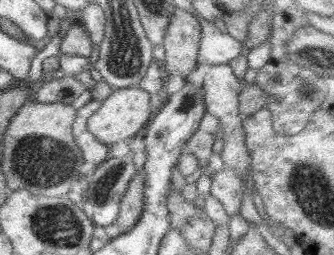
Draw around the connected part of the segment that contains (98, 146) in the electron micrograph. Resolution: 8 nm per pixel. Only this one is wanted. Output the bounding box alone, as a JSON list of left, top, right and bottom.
[73,101,110,166]

